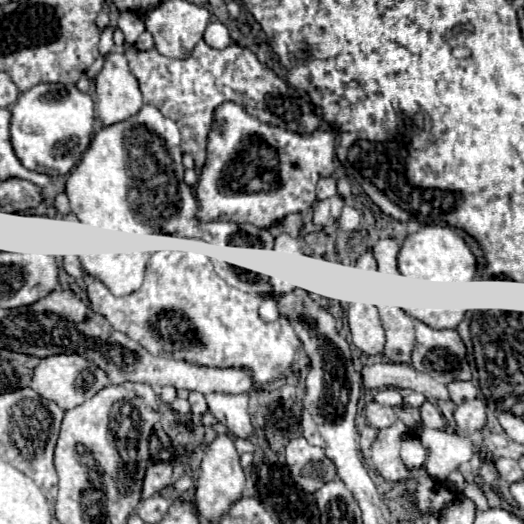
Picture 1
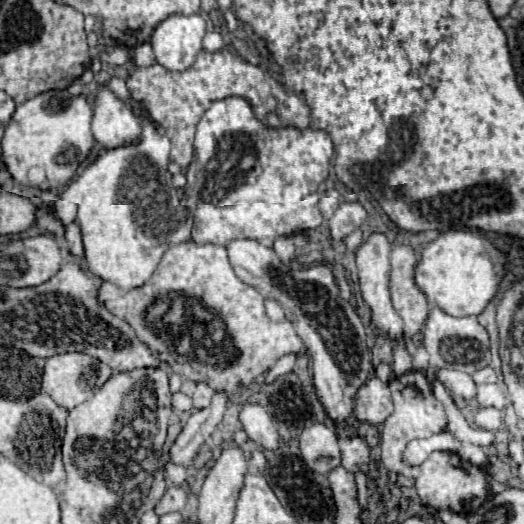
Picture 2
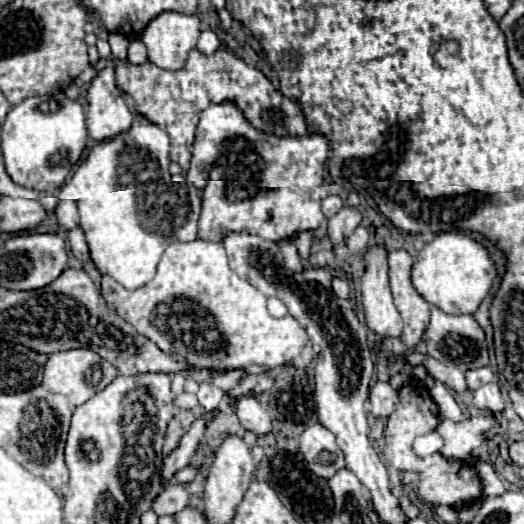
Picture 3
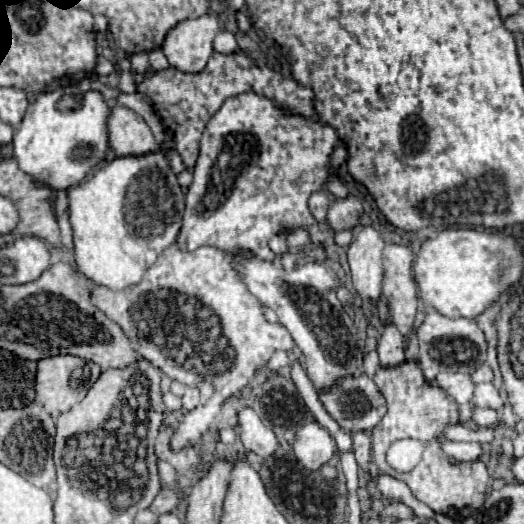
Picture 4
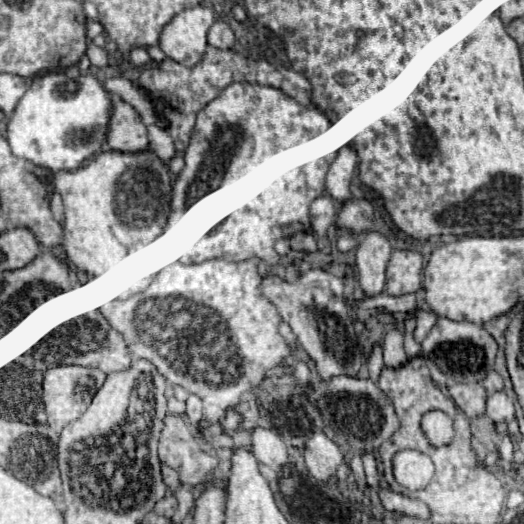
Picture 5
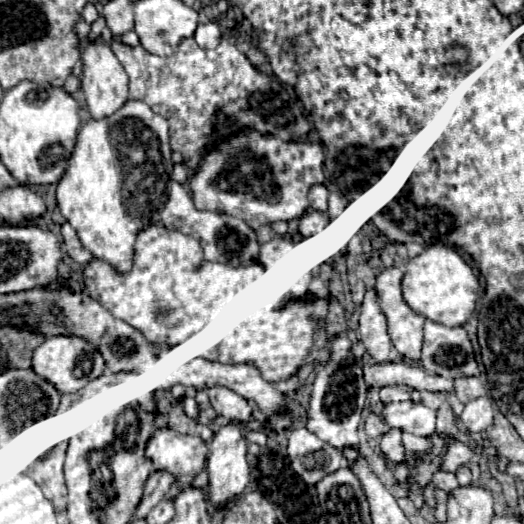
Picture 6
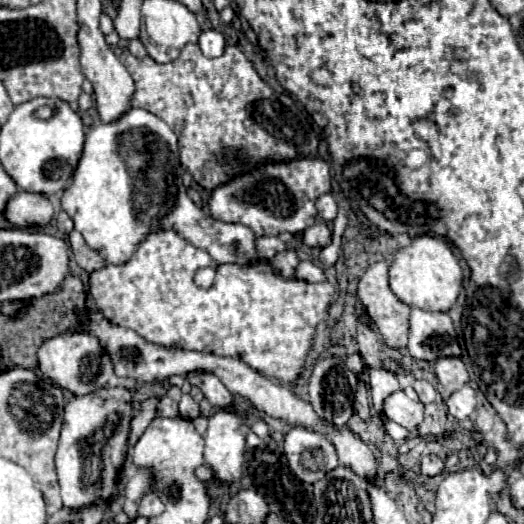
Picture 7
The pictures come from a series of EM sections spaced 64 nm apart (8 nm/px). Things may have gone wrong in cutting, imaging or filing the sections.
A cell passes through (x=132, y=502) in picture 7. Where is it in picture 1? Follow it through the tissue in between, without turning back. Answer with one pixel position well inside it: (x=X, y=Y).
(x=158, y=475)

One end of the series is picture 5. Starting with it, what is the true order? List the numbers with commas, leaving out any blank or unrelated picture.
5, 4, 2, 3, 1, 6, 7

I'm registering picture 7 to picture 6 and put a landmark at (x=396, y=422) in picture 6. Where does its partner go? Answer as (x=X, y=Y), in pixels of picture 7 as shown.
(x=389, y=414)

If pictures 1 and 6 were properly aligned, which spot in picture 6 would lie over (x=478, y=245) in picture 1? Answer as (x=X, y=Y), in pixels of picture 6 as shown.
(x=486, y=264)

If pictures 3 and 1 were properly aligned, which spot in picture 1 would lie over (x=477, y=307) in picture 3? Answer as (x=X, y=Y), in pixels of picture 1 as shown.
(x=464, y=322)

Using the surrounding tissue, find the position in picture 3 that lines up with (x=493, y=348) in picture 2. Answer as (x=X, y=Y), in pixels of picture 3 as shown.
(x=496, y=348)

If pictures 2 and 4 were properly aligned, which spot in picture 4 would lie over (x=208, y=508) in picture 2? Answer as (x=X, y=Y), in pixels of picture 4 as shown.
(x=200, y=508)

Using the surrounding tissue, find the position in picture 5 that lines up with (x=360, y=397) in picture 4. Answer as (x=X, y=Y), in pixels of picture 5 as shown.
(x=368, y=408)

